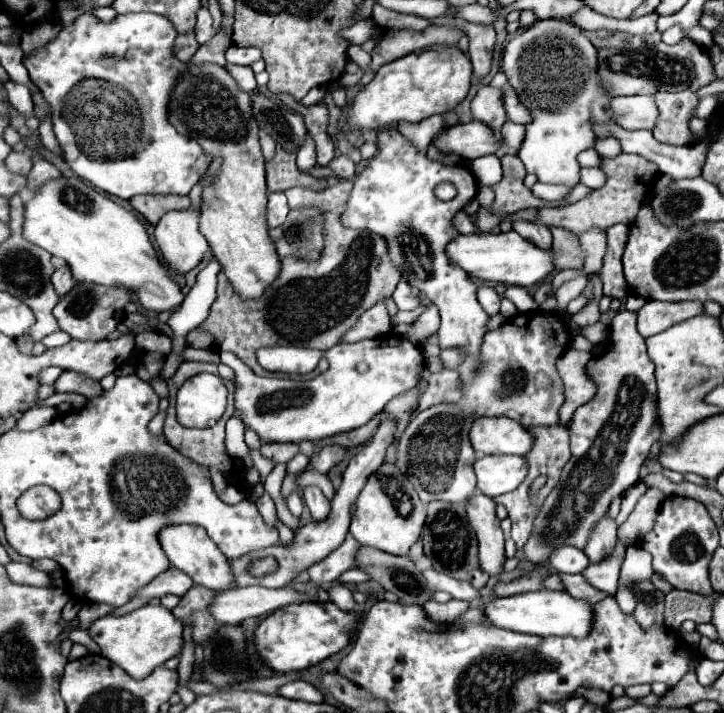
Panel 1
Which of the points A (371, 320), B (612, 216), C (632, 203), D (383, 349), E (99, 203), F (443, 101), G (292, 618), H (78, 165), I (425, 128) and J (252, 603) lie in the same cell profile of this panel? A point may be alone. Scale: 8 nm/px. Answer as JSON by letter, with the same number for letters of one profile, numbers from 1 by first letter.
{"A":1,"B":2,"C":2,"D":3,"E":4,"F":5,"G":6,"H":7,"I":8,"J":9}

